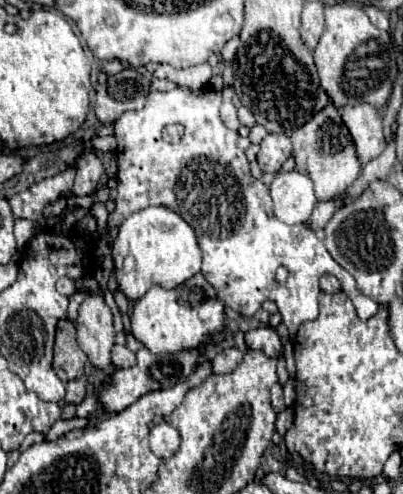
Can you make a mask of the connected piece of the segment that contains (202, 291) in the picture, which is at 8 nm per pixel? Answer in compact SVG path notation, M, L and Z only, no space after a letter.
M195 274L193 278L189 278L187 282L173 290L153 286L143 298L139 298L133 304L131 332L153 354L163 352L175 354L181 350L197 348L223 330L225 330L225 306L217 298L215 288L203 278L203 274Z

